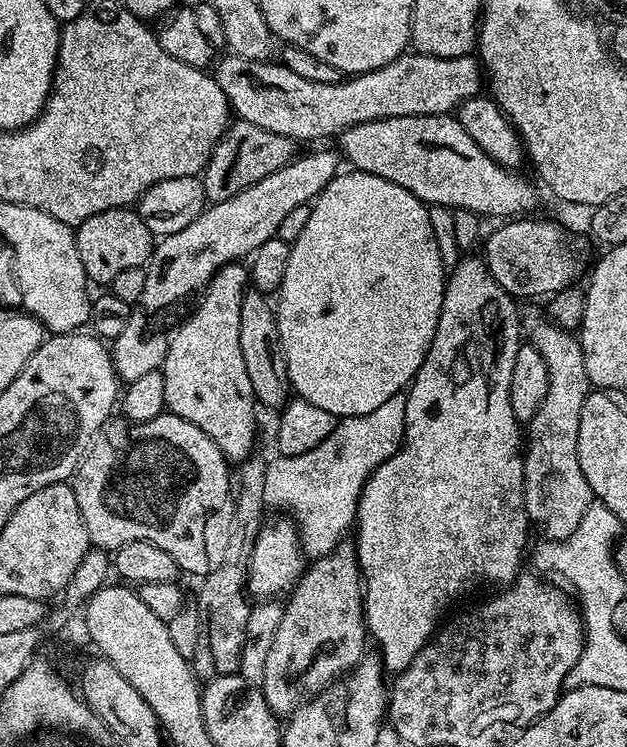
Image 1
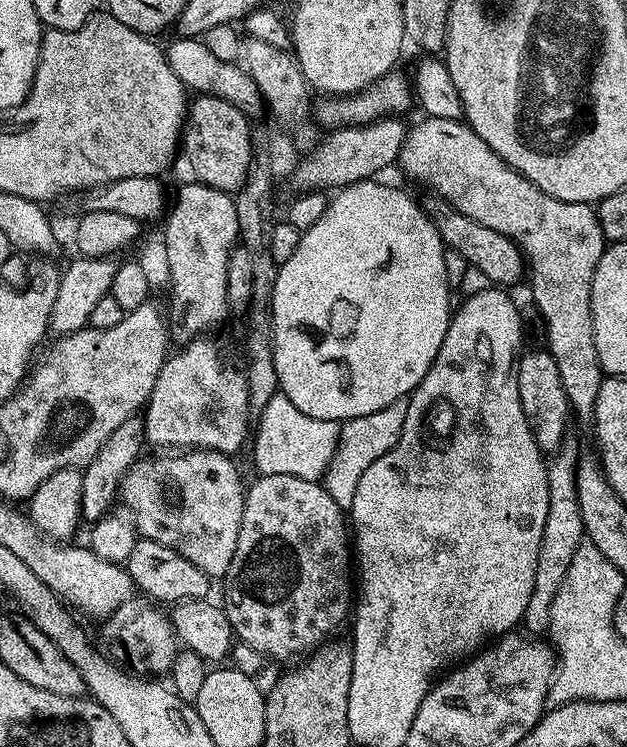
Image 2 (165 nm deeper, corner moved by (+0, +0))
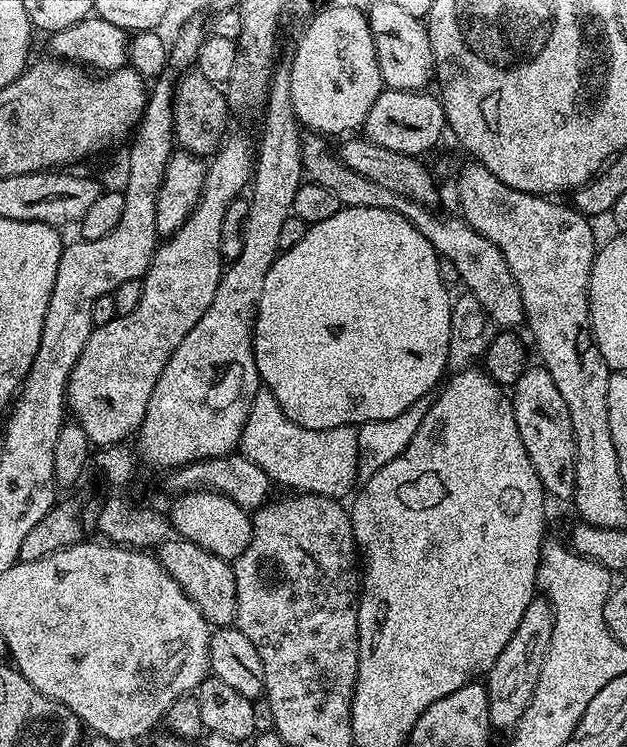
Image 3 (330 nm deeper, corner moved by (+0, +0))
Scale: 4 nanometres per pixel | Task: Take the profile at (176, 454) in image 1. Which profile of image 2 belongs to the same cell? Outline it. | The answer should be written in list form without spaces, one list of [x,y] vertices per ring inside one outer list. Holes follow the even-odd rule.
[[[202,448],[179,454],[172,460],[172,480],[156,480],[160,472],[156,460],[144,458],[133,464],[120,480],[119,499],[124,499],[123,507],[130,510],[136,531],[143,539],[178,550],[182,558],[194,562],[209,578],[223,578],[226,570],[230,570],[230,558],[234,558],[238,546],[245,481],[240,481],[240,472],[231,455]]]

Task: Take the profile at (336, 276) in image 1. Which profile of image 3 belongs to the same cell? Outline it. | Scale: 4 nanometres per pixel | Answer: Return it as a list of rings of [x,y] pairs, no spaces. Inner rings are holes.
[[[341,207],[334,218],[310,224],[306,238],[302,238],[298,246],[283,249],[277,255],[266,274],[266,282],[262,282],[262,294],[254,315],[252,346],[261,385],[268,388],[274,398],[278,398],[278,406],[282,406],[290,422],[298,422],[298,426],[306,426],[306,430],[330,430],[343,424],[359,426],[375,420],[392,419],[408,409],[415,409],[416,403],[445,379],[453,297],[448,296],[449,285],[444,284],[439,273],[439,260],[436,247],[422,238],[422,234],[418,234],[416,227],[406,217],[381,208]]]

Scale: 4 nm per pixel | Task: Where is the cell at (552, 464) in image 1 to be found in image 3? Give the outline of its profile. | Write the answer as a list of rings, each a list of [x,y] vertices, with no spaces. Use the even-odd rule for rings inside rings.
[[[546,598],[532,600],[530,606],[526,606],[526,614],[522,614],[522,622],[518,622],[518,630],[514,630],[514,634],[510,634],[510,642],[506,642],[506,650],[502,650],[502,654],[498,654],[498,662],[494,662],[494,666],[486,677],[488,709],[493,725],[497,729],[515,729],[526,706],[530,706],[536,683],[542,674],[542,666],[546,662],[546,654],[550,650],[553,634],[552,603]]]

